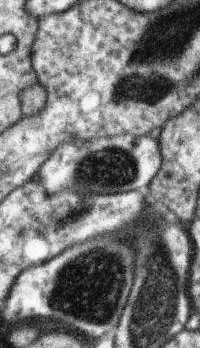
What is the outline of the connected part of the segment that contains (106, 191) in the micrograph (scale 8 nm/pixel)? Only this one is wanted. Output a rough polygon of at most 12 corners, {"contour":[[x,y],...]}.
{"contour":[[130,134],[62,142],[35,178],[62,191],[146,190],[157,139]]}

